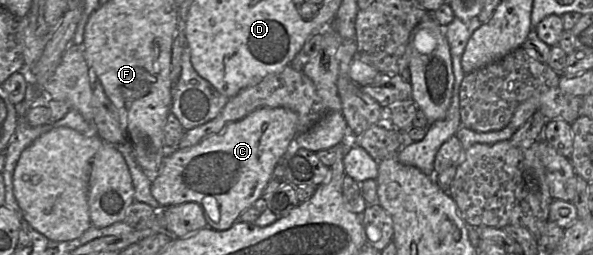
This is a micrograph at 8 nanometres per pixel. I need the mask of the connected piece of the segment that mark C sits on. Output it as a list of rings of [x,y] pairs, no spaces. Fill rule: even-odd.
[[[259,108],[243,119],[229,123],[222,131],[202,139],[188,148],[174,148],[162,160],[157,175],[151,177],[151,192],[162,208],[195,202],[202,206],[207,227],[227,230],[238,221],[241,213],[253,206],[272,177],[276,165],[297,136],[297,114],[287,108]]]

